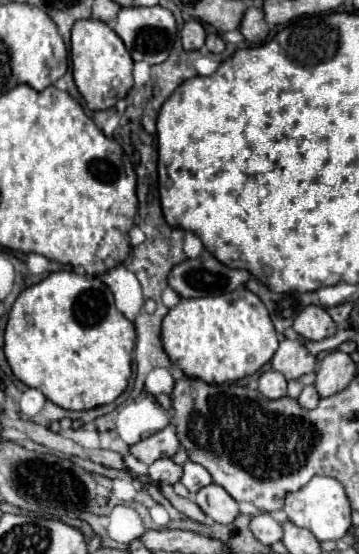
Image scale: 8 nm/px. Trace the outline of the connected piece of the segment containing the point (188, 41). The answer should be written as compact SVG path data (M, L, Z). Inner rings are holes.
M188 20L182 28L182 44L184 50L200 50L204 46L206 32L198 20Z

